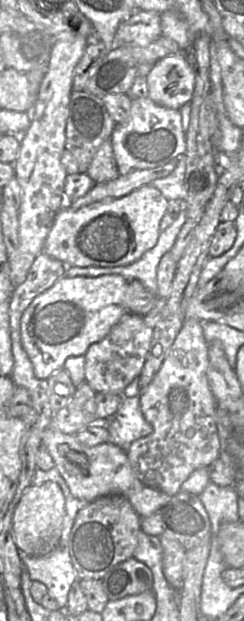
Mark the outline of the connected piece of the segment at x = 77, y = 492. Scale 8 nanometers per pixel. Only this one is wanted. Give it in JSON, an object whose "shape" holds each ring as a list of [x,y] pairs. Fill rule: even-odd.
{"shape":[[[48,427],[43,432],[41,446],[47,450],[71,494],[77,499],[91,503],[114,494],[129,497],[144,486],[133,473],[126,450],[110,442],[88,447],[82,445],[73,434]]]}

